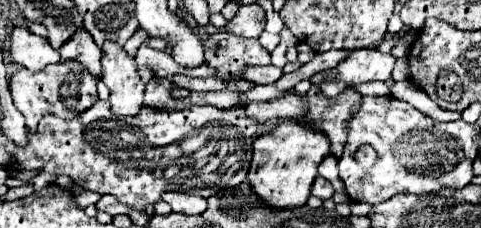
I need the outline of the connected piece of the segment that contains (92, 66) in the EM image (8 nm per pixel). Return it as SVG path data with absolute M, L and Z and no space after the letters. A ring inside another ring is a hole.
M80 30L78 36L74 36L66 46L60 48L62 60L76 60L78 64L84 66L86 72L90 72L94 78L100 80L100 60L102 60L102 50L92 42L90 34Z

